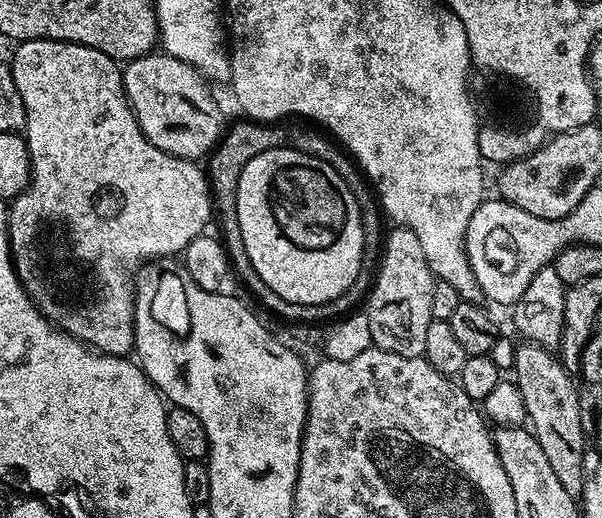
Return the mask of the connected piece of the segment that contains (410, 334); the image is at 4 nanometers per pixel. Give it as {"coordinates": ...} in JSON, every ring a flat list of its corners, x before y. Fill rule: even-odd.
{"coordinates":[[393,228,383,242,383,253,375,270,373,285,367,295,369,307,364,314,371,324,371,340,379,350,395,352,395,356,420,358,427,348,427,328,435,320,431,312,431,296,435,275,423,256,419,236,407,228]]}

